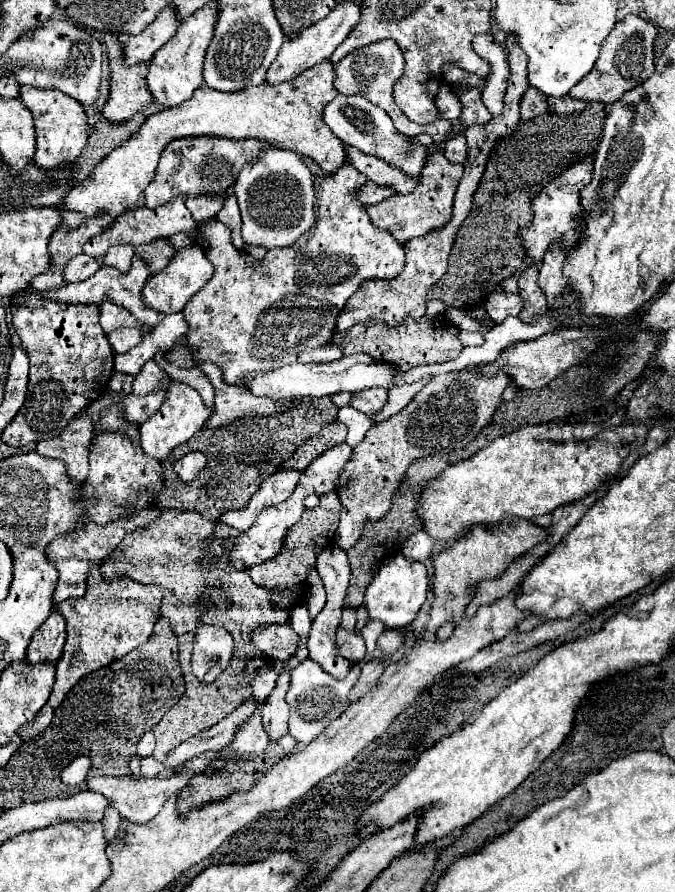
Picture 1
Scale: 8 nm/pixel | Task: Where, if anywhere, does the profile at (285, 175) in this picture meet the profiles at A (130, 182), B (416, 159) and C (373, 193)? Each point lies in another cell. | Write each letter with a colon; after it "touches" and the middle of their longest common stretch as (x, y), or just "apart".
A: touches (287, 149)
B: apart
C: apart

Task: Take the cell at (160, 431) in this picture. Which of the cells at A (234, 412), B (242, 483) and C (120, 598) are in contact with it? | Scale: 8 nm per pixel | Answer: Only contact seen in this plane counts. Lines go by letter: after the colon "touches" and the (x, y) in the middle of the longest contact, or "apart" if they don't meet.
A: touches (207, 418)
B: touches (192, 435)
C: apart

